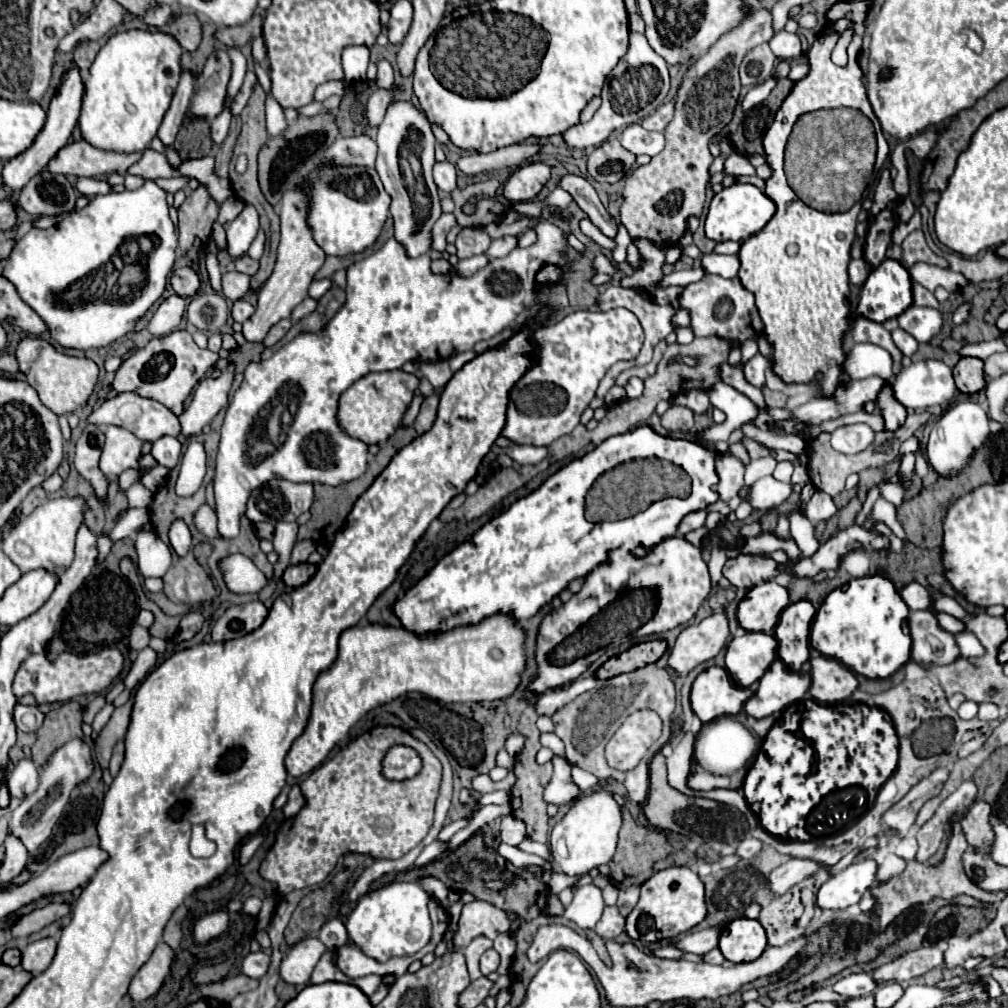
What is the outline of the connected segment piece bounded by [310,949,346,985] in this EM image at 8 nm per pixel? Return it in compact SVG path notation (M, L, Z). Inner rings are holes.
M326 951L320 959L320 963L316 965L312 977L310 977L310 983L312 985L320 985L322 981L342 981L346 979L346 975L342 975L342 971L338 971L336 963L334 963L334 951Z

